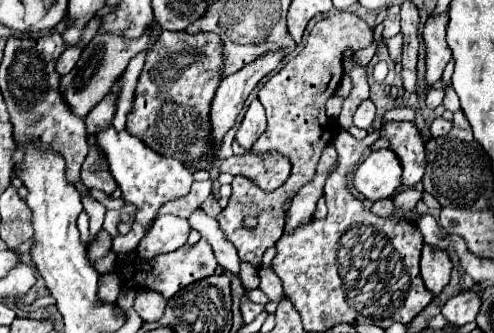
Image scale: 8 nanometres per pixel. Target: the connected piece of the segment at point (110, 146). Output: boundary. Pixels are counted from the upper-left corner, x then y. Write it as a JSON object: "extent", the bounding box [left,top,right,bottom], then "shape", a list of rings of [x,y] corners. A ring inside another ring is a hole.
{"extent":[93,125,193,253],"shape":[[[113,125],[103,127],[103,131],[97,131],[93,135],[93,141],[95,141],[95,147],[99,147],[99,151],[103,153],[105,161],[109,165],[109,171],[111,171],[113,179],[117,181],[119,189],[123,189],[123,199],[127,203],[135,203],[139,209],[131,231],[127,235],[123,235],[121,239],[113,239],[115,253],[127,253],[139,245],[145,231],[151,227],[151,223],[155,219],[155,211],[157,211],[157,207],[161,207],[161,203],[181,197],[181,195],[187,195],[187,191],[193,183],[193,175],[189,173],[187,167],[183,167],[183,163],[151,151],[143,141],[139,141],[125,129],[115,131]]]}

